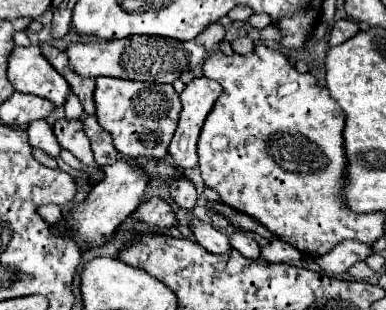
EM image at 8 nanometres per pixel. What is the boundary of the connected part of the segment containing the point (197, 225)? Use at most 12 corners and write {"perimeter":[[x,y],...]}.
{"perimeter":[[209,223],[191,227],[197,243],[213,255],[229,253],[229,235]]}

